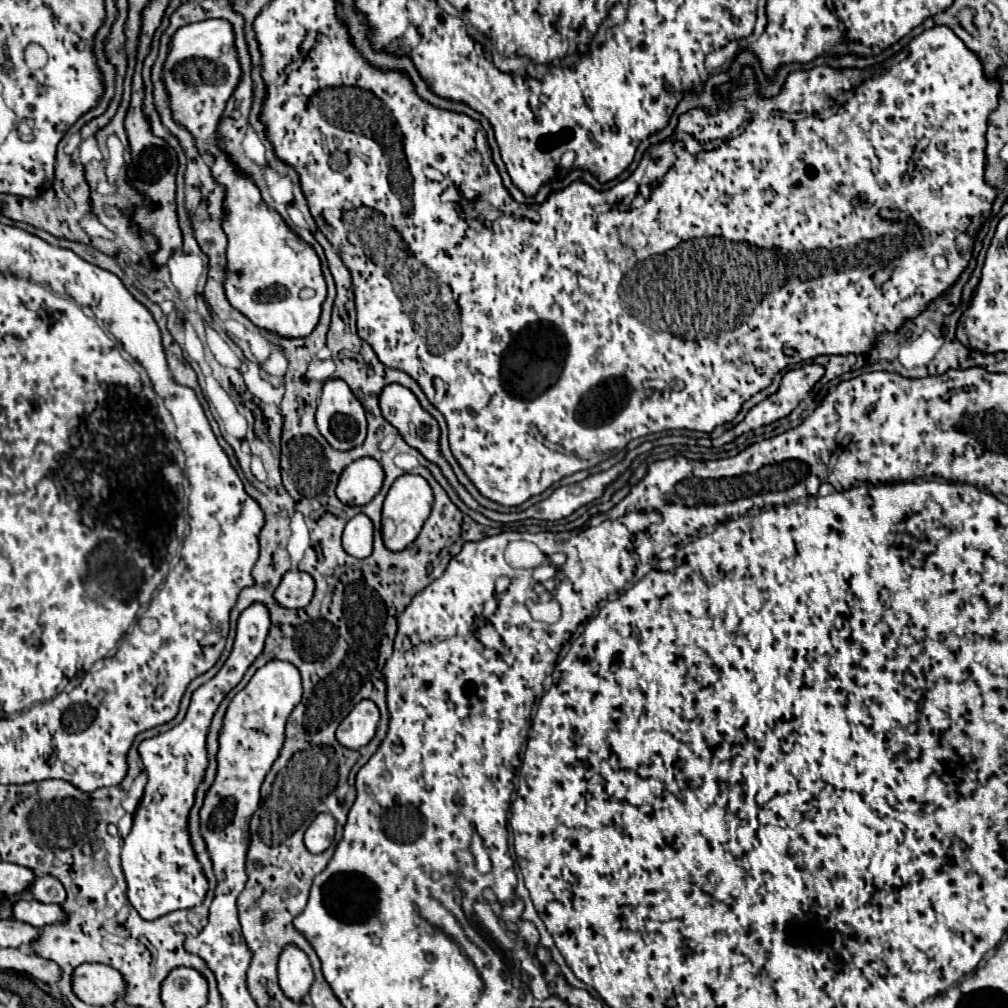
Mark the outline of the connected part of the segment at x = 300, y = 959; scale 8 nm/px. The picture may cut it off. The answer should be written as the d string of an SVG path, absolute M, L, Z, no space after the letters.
M286 945L278 961L278 981L292 1001L302 1001L310 991L314 973L308 955L296 945Z

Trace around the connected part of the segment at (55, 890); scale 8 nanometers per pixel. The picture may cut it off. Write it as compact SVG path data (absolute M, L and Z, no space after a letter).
M50 875L36 877L34 885L30 885L30 891L42 903L58 903L58 905L62 905L66 901L66 891L64 891L62 883L56 877L50 877Z

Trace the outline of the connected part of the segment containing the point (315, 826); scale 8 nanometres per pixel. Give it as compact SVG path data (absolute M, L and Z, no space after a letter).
M320 813L304 833L304 845L312 853L322 853L330 847L336 831L336 819L330 813Z

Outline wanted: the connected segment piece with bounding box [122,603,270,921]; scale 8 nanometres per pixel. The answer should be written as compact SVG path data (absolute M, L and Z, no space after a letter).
M254 603L242 611L238 619L234 649L228 661L208 683L194 691L184 721L166 733L144 739L138 747L144 761L144 771L148 773L148 783L134 817L132 831L122 845L122 869L128 883L128 901L142 919L152 921L170 911L200 905L208 893L208 879L194 855L188 833L188 815L194 805L194 793L208 769L206 735L220 701L230 689L240 683L246 669L264 651L268 631L270 611L266 605Z

